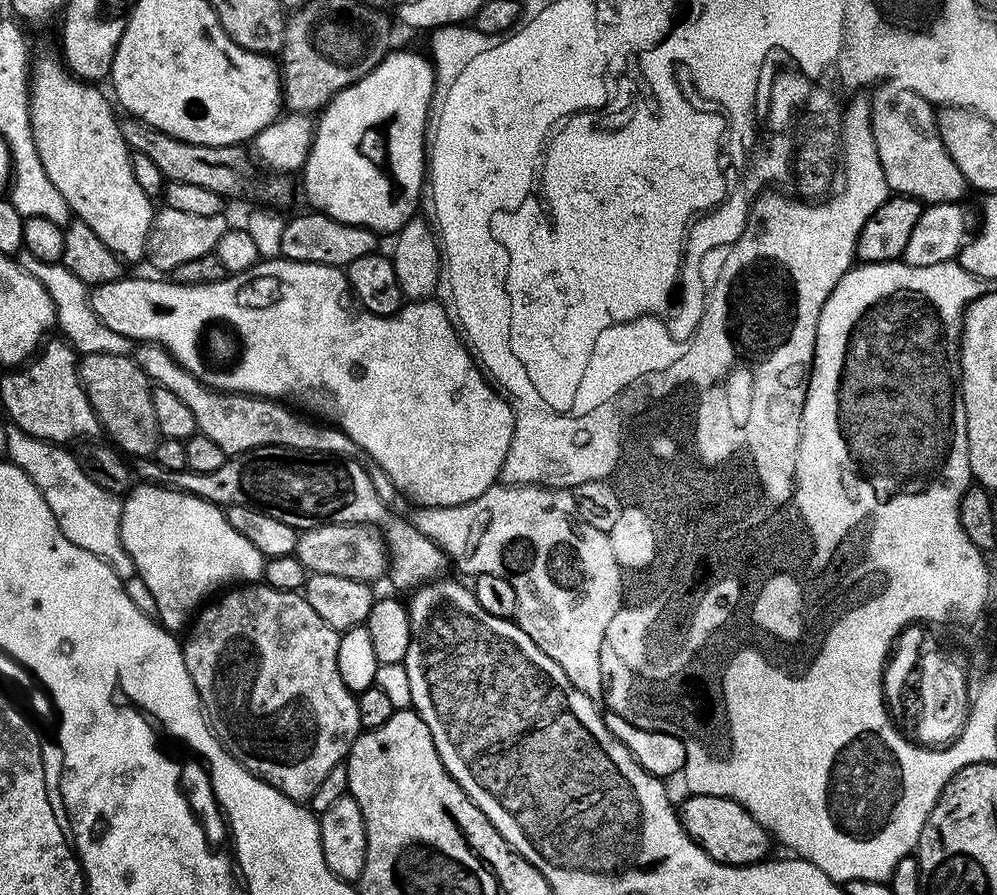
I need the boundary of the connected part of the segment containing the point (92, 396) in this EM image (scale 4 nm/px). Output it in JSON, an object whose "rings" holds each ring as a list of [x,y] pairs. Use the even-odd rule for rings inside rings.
{"rings":[[[90,353],[79,361],[79,366],[80,381],[84,383],[86,398],[100,420],[103,435],[125,457],[151,457],[162,439],[158,430],[158,417],[154,414],[154,385],[135,359],[131,355]]]}

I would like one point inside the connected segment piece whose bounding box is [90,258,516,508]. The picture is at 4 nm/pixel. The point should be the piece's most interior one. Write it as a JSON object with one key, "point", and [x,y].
{"point":[404,388]}

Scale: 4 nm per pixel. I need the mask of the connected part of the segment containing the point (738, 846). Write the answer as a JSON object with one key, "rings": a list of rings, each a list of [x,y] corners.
{"rings":[[[712,790],[706,792],[688,796],[681,804],[679,801],[678,815],[688,837],[719,864],[747,866],[769,859],[768,851],[774,848],[774,840],[766,829],[730,796],[716,796]]]}

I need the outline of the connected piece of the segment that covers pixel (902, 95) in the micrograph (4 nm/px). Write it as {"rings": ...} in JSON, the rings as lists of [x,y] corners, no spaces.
{"rings":[[[884,82],[872,92],[872,128],[884,180],[893,193],[911,196],[925,205],[963,201],[966,185],[936,125],[933,105],[917,92]]]}

